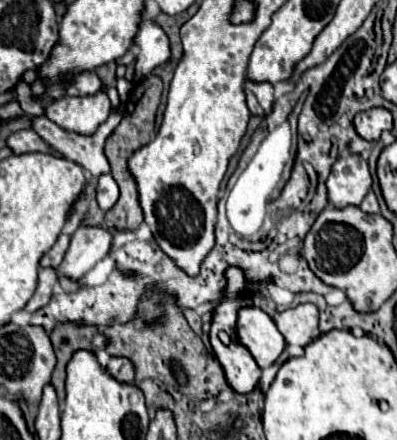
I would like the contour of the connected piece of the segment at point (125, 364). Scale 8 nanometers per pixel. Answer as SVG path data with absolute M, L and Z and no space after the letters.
M96 335L93 343L97 347L97 357L101 365L105 369L109 369L109 373L113 377L117 377L119 381L133 383L133 379L135 379L135 367L131 367L131 359L110 356L103 347L104 339L102 335Z

